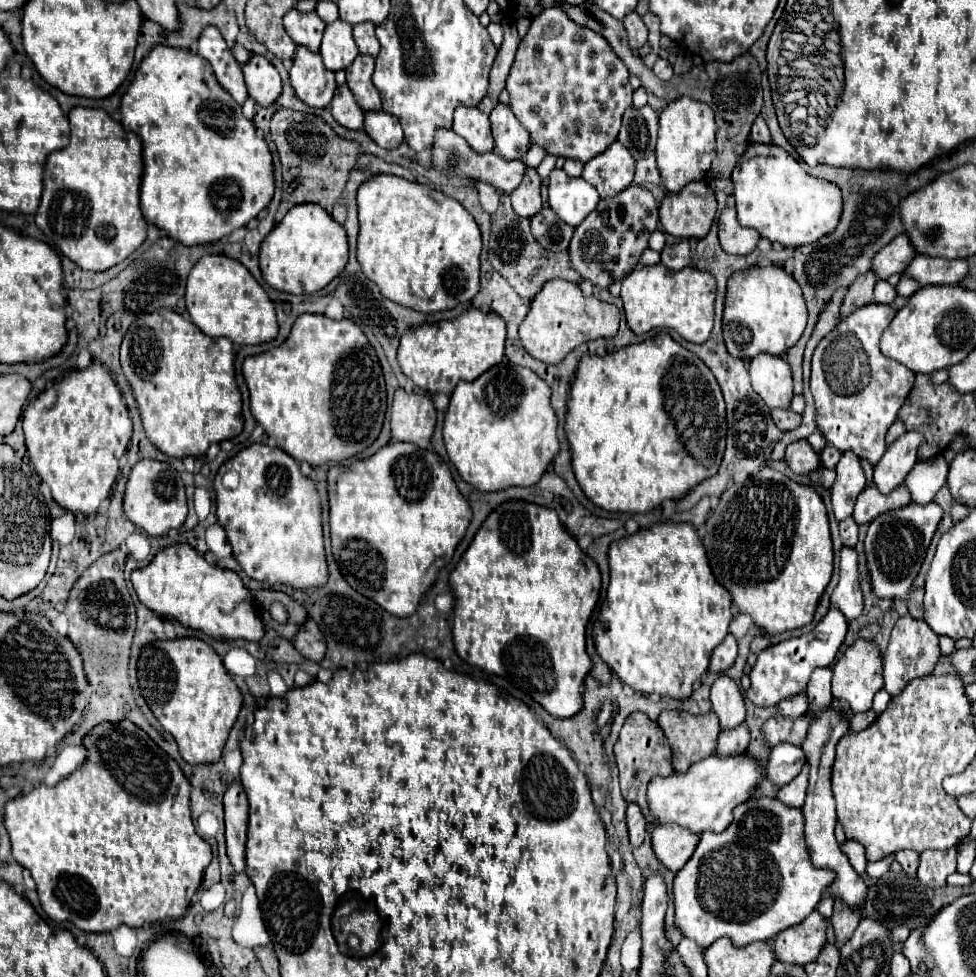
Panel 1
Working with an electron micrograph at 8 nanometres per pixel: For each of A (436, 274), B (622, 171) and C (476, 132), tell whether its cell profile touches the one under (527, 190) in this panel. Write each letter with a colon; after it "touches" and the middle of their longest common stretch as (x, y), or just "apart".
A: apart
B: apart
C: apart

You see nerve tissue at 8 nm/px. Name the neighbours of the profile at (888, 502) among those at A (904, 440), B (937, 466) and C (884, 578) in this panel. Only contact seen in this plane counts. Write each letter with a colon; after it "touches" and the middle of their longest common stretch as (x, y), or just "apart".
A: touches (885, 493)
B: touches (907, 492)
C: touches (888, 510)

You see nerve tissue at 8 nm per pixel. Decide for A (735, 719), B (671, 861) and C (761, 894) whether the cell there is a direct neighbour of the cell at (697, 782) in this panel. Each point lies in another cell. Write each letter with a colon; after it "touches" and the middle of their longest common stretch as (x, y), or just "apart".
A: apart
B: touches (677, 825)
C: touches (729, 823)

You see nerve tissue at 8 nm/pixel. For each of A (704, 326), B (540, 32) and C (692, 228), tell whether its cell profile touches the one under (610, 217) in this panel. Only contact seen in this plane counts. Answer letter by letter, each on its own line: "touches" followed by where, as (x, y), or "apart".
A: touches (631, 271)
B: apart
C: touches (658, 213)

